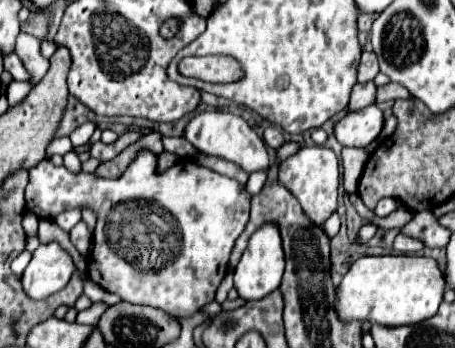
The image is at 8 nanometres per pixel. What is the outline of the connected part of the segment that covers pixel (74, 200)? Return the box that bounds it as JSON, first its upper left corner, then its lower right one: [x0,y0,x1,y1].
[25,149,251,317]

